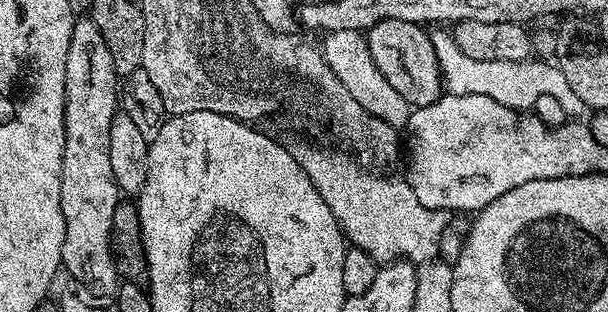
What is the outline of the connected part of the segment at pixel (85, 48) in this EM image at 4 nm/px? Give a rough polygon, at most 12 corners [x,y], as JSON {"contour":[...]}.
{"contour":[[92,17],[65,79],[61,268],[118,287],[110,165],[119,77]]}

